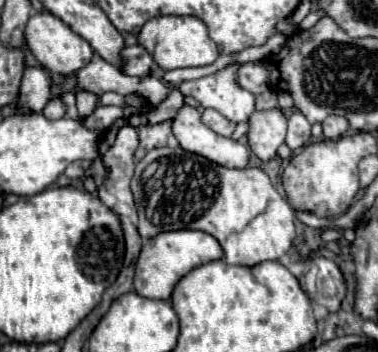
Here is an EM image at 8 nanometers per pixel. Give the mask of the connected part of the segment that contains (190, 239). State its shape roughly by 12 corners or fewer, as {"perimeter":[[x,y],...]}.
{"perimeter":[[167,231],[147,239],[135,291],[169,299],[187,271],[221,259],[205,231]]}

